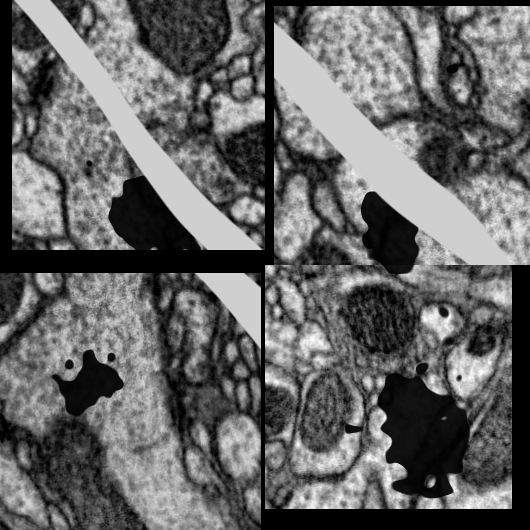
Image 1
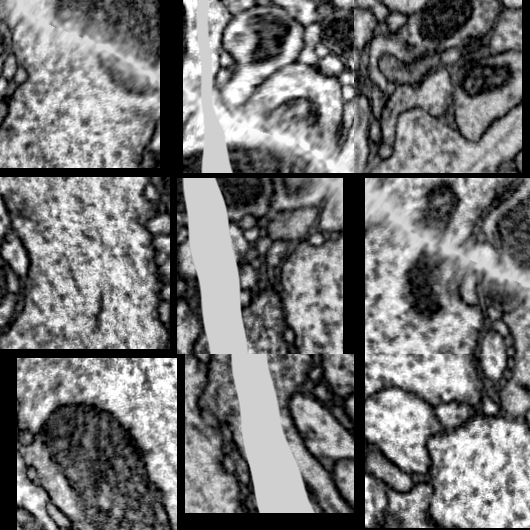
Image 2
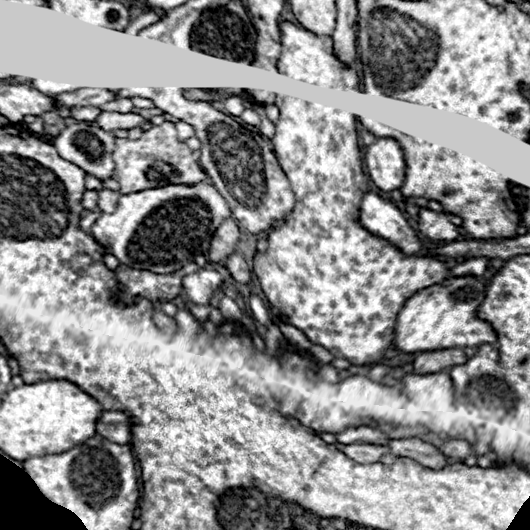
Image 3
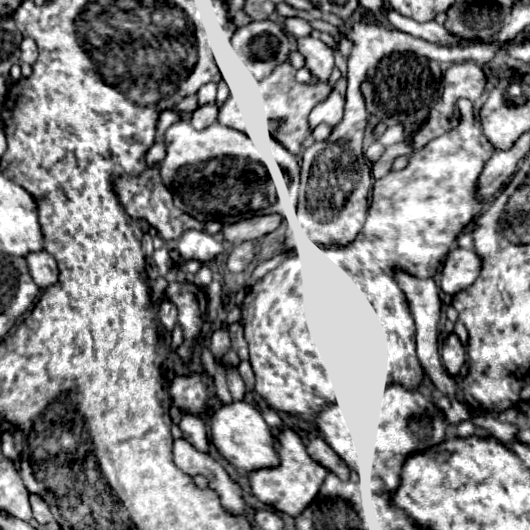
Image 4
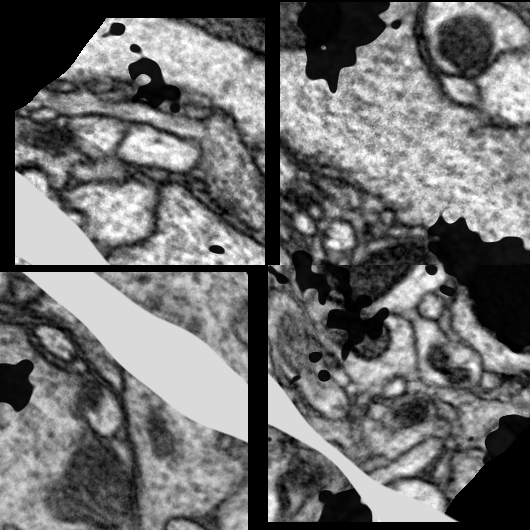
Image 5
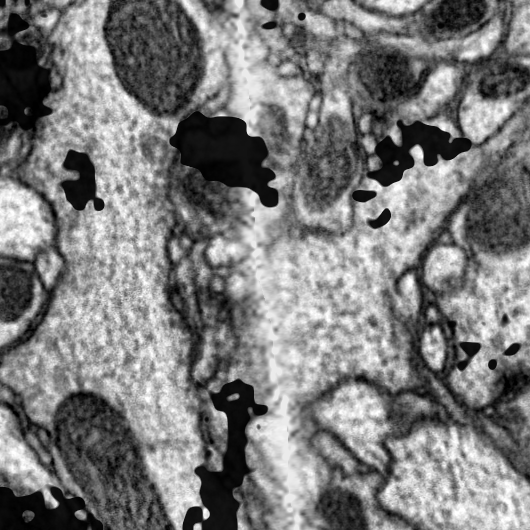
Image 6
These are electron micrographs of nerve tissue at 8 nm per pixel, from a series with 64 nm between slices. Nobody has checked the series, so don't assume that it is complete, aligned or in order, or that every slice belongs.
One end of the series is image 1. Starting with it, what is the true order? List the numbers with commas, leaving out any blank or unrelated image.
1, 4, 3, 6, 5, 2

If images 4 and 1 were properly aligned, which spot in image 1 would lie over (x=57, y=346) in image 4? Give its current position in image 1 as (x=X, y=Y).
(x=61, y=354)

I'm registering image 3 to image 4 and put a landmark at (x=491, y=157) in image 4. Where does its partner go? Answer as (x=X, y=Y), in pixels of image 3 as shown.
(x=329, y=47)

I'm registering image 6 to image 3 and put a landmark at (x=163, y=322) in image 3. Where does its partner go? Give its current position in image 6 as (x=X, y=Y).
(x=171, y=249)

